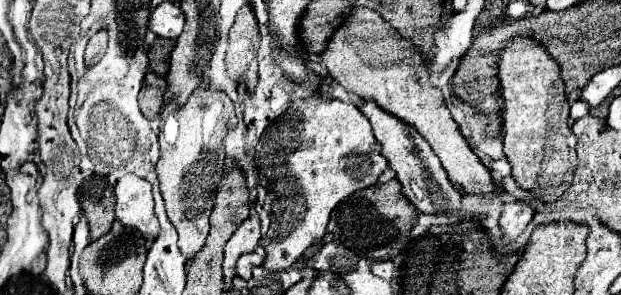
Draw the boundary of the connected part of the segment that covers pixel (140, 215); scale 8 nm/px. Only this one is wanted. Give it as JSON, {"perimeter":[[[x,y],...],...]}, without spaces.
{"perimeter":[[[127,174],[115,186],[115,218],[125,226],[141,232],[145,240],[159,236],[159,222],[153,212],[155,202],[151,184],[135,174]]]}

